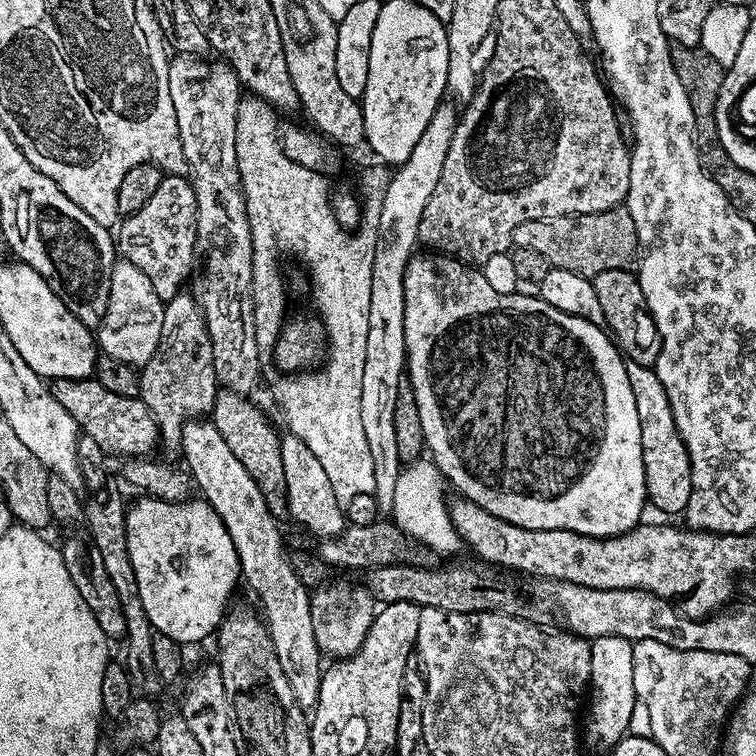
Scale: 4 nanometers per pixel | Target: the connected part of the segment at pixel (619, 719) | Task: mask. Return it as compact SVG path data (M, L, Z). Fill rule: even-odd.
M597 636L591 641L591 646L590 703L586 708L588 732L605 750L611 750L619 740L629 735L630 716L634 714L637 701L634 690L633 641L617 636Z

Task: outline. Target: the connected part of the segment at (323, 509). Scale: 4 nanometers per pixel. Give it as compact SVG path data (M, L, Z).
M291 434L285 435L280 441L282 446L282 467L286 472L286 498L288 506L287 515L293 516L302 527L308 532L313 532L319 538L335 538L345 531L346 512L334 498L334 486L330 486L330 477L322 462L302 442L302 438Z

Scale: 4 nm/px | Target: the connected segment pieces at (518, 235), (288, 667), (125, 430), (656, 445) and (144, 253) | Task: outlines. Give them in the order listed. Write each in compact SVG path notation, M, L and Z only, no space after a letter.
M624 206L598 214L534 218L534 222L522 222L522 226L514 230L512 242L522 250L538 250L553 268L589 278L602 274L602 270L631 269L637 263L640 250L634 218L630 218Z
M193 418L184 425L179 449L184 452L183 463L190 473L199 495L222 518L230 538L234 538L234 550L238 550L240 575L243 583L256 591L264 607L263 619L274 642L274 654L278 654L278 666L294 690L294 698L305 710L315 709L320 693L322 653L314 638L314 622L310 614L312 597L309 585L298 578L293 561L288 560L284 549L284 536L280 533L281 521L266 506L258 482L250 478L242 462L226 446L222 434L213 426L211 419Z
M95 378L87 380L54 380L50 384L54 398L62 405L62 410L74 418L74 422L80 428L81 433L94 442L98 442L105 454L109 457L119 458L144 458L161 443L160 428L156 425L156 419L146 402L139 396L134 398L122 398L106 386L102 386Z
M625 359L626 378L630 378L630 390L634 390L634 406L638 410L638 430L642 430L642 466L648 491L647 503L668 516L679 517L690 502L692 471L682 434L674 422L670 398L658 382L655 367L647 368L638 362Z
M184 174L165 175L164 181L154 190L150 202L134 214L119 221L118 252L129 260L154 286L154 294L162 301L181 295L184 279L192 272L192 263L198 253L196 239L196 195L191 179Z

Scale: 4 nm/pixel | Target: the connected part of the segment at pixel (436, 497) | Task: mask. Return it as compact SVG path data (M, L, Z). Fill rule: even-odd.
M421 458L401 467L391 515L397 526L417 545L425 544L436 552L452 552L458 545L456 528L448 513L449 501L444 500L444 488L446 481L431 459Z

